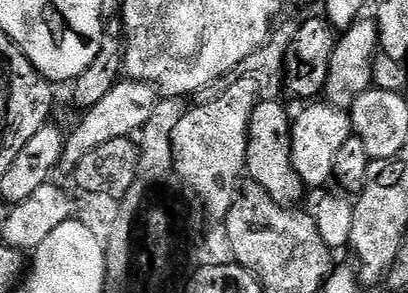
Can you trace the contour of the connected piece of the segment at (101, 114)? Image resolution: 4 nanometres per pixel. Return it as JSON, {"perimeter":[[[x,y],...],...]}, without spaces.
{"perimeter":[[[119,80],[112,88],[112,92],[108,92],[108,96],[104,96],[104,100],[100,100],[100,104],[89,107],[83,113],[86,115],[79,120],[78,127],[72,132],[69,131],[62,162],[65,165],[68,164],[67,167],[73,168],[80,160],[84,160],[84,156],[88,156],[88,152],[100,148],[100,144],[108,144],[108,140],[134,136],[141,126],[149,124],[158,98],[160,99],[159,91],[146,82]]]}

